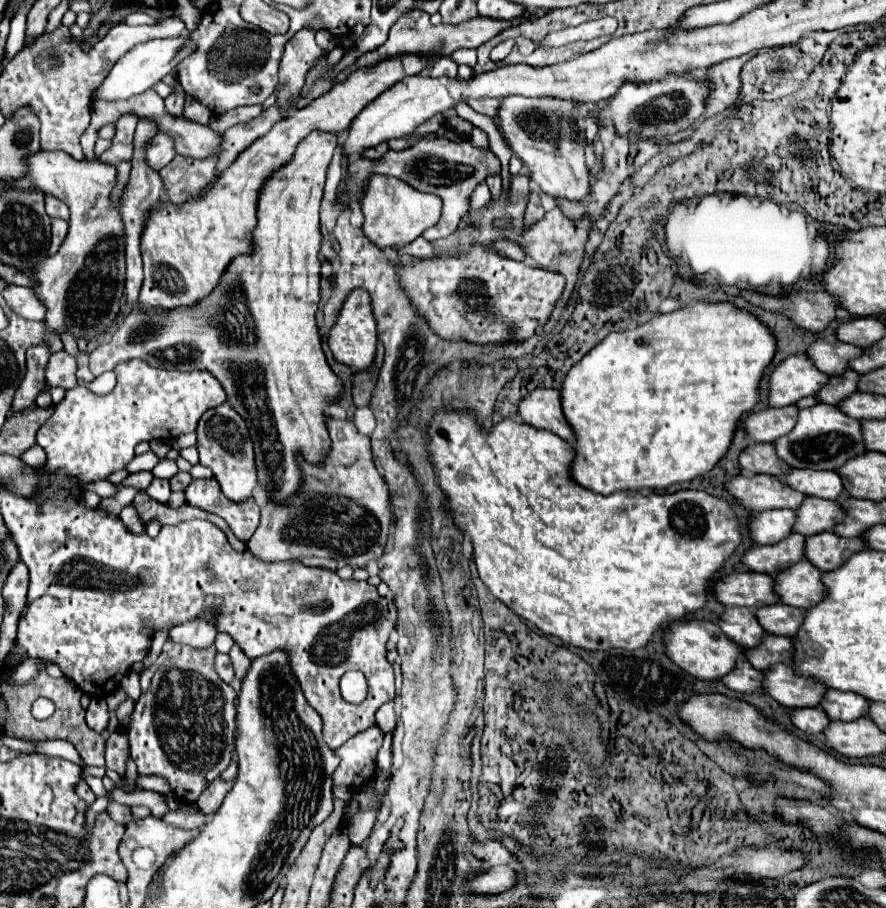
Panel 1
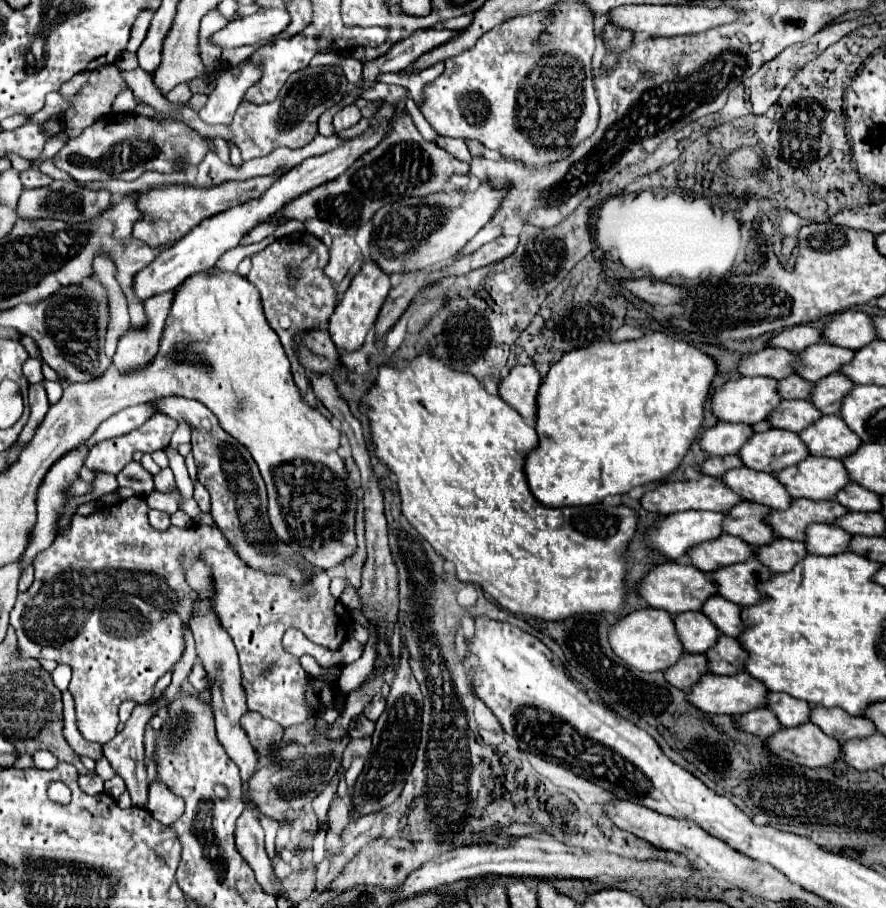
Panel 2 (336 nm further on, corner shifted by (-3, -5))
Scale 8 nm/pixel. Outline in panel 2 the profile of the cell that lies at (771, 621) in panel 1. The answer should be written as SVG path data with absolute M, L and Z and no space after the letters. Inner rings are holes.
M711 596L703 610L701 610L711 622L727 636L741 636L743 634L743 620L741 620L741 606L735 606L731 600L725 600L723 596Z

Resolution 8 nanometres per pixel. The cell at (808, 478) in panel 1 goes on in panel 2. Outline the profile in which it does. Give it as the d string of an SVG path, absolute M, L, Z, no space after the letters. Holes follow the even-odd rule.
M743 466L727 472L723 476L723 482L745 500L771 506L773 510L785 510L793 502L791 494L787 494L787 488L783 488L783 484L767 472Z

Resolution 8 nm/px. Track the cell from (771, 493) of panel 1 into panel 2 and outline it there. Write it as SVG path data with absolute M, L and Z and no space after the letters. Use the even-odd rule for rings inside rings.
M704 475L699 480L687 480L687 482L667 482L659 484L657 488L649 490L641 498L641 506L651 512L661 512L661 514L675 514L683 510L713 510L713 512L729 512L733 504L743 502L743 498L731 488L723 484L723 480L713 478L713 476Z

